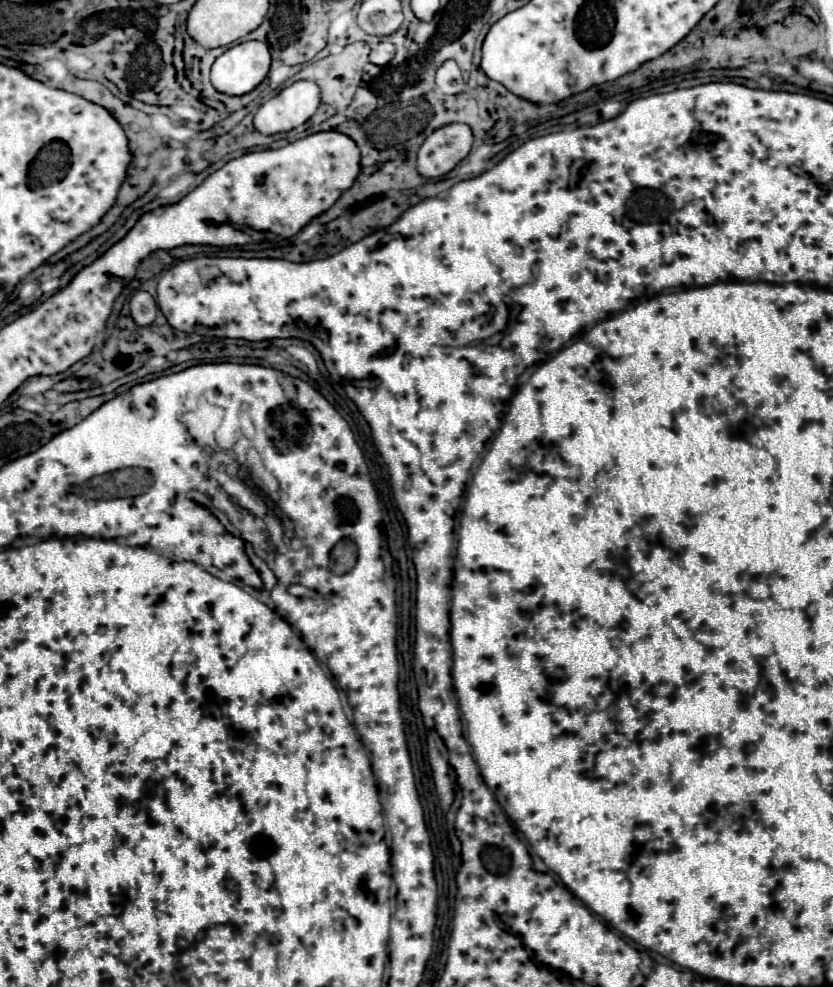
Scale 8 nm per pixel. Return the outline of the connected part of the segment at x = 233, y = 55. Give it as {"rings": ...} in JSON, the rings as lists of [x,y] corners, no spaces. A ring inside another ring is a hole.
{"rings":[[[241,42],[221,54],[211,68],[215,90],[231,96],[251,92],[267,76],[271,64],[269,46],[263,42]]]}

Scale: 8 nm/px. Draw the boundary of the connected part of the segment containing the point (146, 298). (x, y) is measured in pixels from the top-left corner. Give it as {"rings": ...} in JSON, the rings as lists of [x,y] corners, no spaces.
{"rings":[[[137,292],[131,298],[131,316],[139,326],[149,326],[155,318],[155,312],[157,312],[157,304],[151,294]]]}

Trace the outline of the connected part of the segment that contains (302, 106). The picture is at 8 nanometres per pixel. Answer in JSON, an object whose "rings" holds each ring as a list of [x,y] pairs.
{"rings":[[[299,80],[283,88],[277,96],[267,100],[255,114],[255,128],[261,134],[289,132],[305,124],[319,108],[321,94],[319,86],[311,80]]]}

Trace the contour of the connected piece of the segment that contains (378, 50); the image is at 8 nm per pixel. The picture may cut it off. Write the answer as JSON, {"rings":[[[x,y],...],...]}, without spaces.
{"rings":[[[379,42],[377,46],[373,46],[373,50],[371,50],[371,56],[369,56],[369,60],[373,62],[373,64],[377,64],[377,66],[387,66],[391,60],[393,60],[393,56],[395,56],[395,46],[391,44],[391,42]]]}

